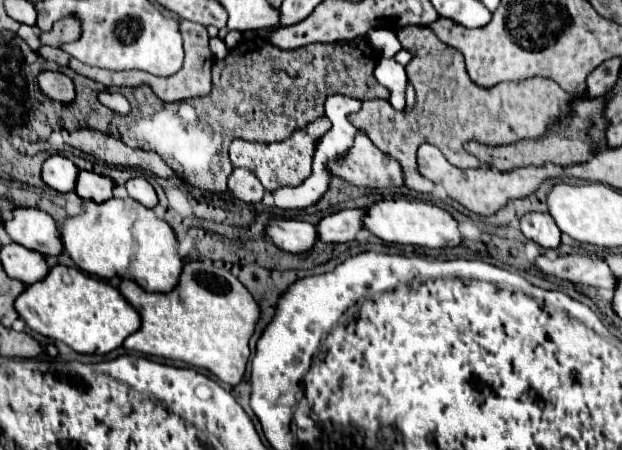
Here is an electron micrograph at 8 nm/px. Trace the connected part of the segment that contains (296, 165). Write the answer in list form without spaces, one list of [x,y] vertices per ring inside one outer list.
[[[320,118],[318,122],[306,126],[306,130],[296,130],[288,140],[274,144],[252,144],[244,140],[234,140],[230,146],[230,160],[238,168],[250,168],[266,190],[278,190],[284,186],[300,186],[312,174],[312,158],[316,152],[318,140],[328,132],[328,118]]]

